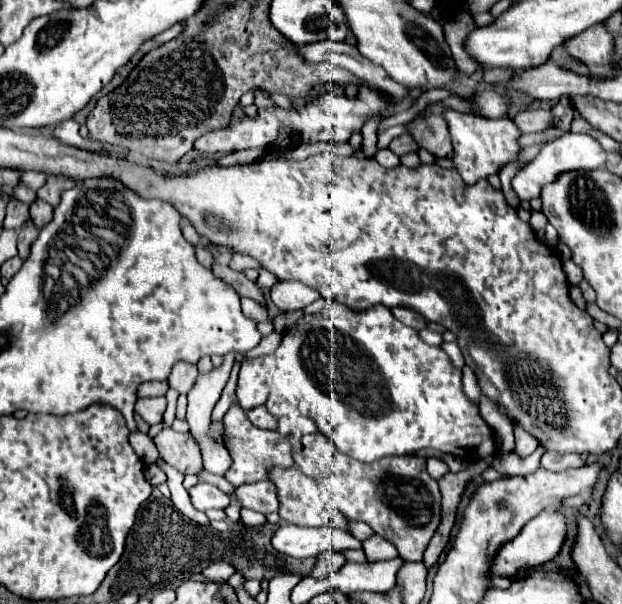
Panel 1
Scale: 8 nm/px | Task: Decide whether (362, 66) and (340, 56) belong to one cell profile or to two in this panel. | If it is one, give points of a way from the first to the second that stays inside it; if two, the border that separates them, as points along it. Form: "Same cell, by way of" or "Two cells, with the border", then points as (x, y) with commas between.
Same cell, by way of (351, 62)

